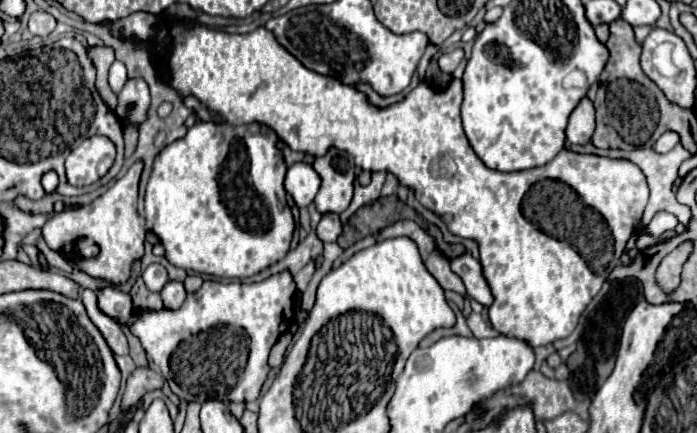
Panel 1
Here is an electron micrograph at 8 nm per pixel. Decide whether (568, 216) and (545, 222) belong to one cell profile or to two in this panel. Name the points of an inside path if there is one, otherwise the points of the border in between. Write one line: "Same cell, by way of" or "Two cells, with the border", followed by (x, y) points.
Same cell, by way of (557, 216)

